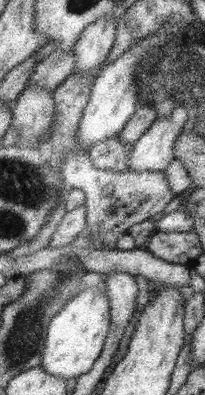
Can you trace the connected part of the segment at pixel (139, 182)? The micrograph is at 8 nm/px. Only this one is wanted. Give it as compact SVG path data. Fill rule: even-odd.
M88 148L71 149L61 166L63 182L69 188L82 191L85 196L85 217L88 229L98 233L98 247L114 249L116 239L126 234L126 229L134 223L149 219L149 217L162 212L174 193L170 192L169 185L165 181L162 172L136 172L120 171L118 173L105 168L94 168L91 165Z

